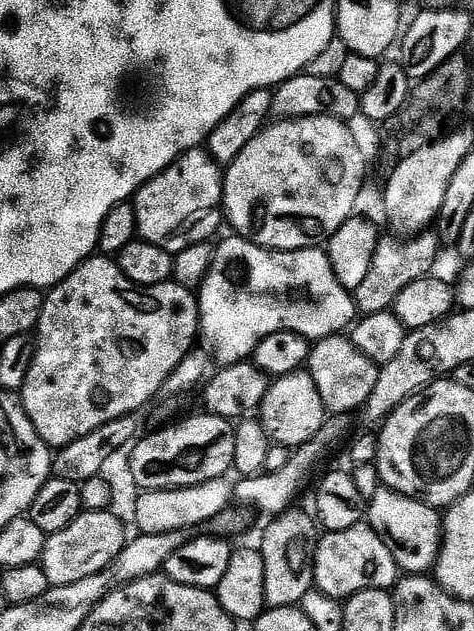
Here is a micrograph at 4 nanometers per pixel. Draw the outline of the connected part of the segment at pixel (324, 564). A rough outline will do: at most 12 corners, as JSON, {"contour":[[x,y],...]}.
{"contour":[[362,524],[320,535],[316,589],[344,600],[392,591],[388,541]]}

